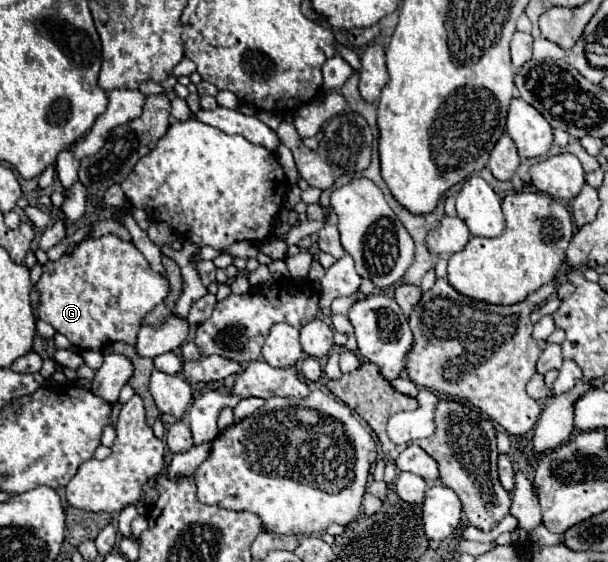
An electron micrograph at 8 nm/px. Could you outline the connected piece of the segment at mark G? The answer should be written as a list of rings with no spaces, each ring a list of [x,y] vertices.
[[[114,234],[88,238],[60,260],[48,260],[42,266],[42,276],[34,288],[40,294],[36,318],[52,324],[56,332],[64,334],[80,350],[102,350],[102,346],[118,341],[134,346],[142,318],[170,294],[168,278],[154,272],[132,242],[124,242]]]

